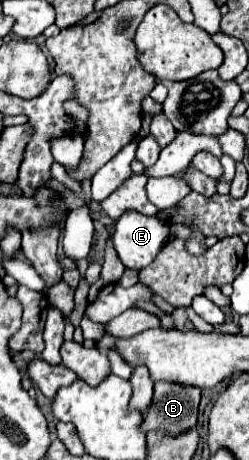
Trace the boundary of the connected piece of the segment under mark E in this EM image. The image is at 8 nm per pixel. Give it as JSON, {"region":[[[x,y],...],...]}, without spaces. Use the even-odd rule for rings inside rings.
{"region":[[[126,212],[122,220],[116,220],[114,246],[126,268],[142,270],[152,264],[160,248],[166,244],[170,226],[156,216],[140,216],[138,212]]]}

